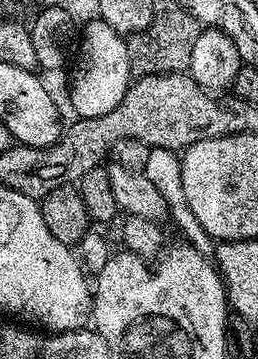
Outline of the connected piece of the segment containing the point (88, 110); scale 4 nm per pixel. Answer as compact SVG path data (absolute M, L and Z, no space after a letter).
M92 19L82 26L83 42L79 45L79 58L75 61L75 70L71 73L71 105L75 108L74 116L96 117L105 115L121 103L131 84L129 51L124 34L113 31L109 23Z

